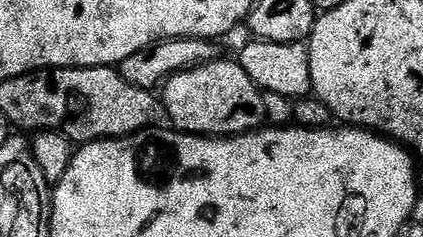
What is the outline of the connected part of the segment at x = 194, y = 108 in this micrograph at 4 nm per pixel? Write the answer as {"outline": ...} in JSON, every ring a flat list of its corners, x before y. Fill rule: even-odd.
{"outline":[[240,61,203,62,199,66,192,66,178,74,173,74,163,84,163,110,169,113,169,118,174,127,183,134,200,134,202,136,232,136,235,134,247,134,256,131,266,121,265,116,265,94,243,72]]}

